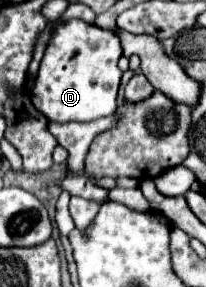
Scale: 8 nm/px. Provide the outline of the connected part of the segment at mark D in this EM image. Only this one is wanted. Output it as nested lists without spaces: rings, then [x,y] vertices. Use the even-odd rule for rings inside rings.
[[[77,18],[59,24],[47,44],[35,84],[31,88],[33,106],[49,120],[59,122],[89,122],[115,114],[119,80],[123,74],[117,66],[119,58],[121,40],[117,30],[103,30],[95,24],[87,24]]]

